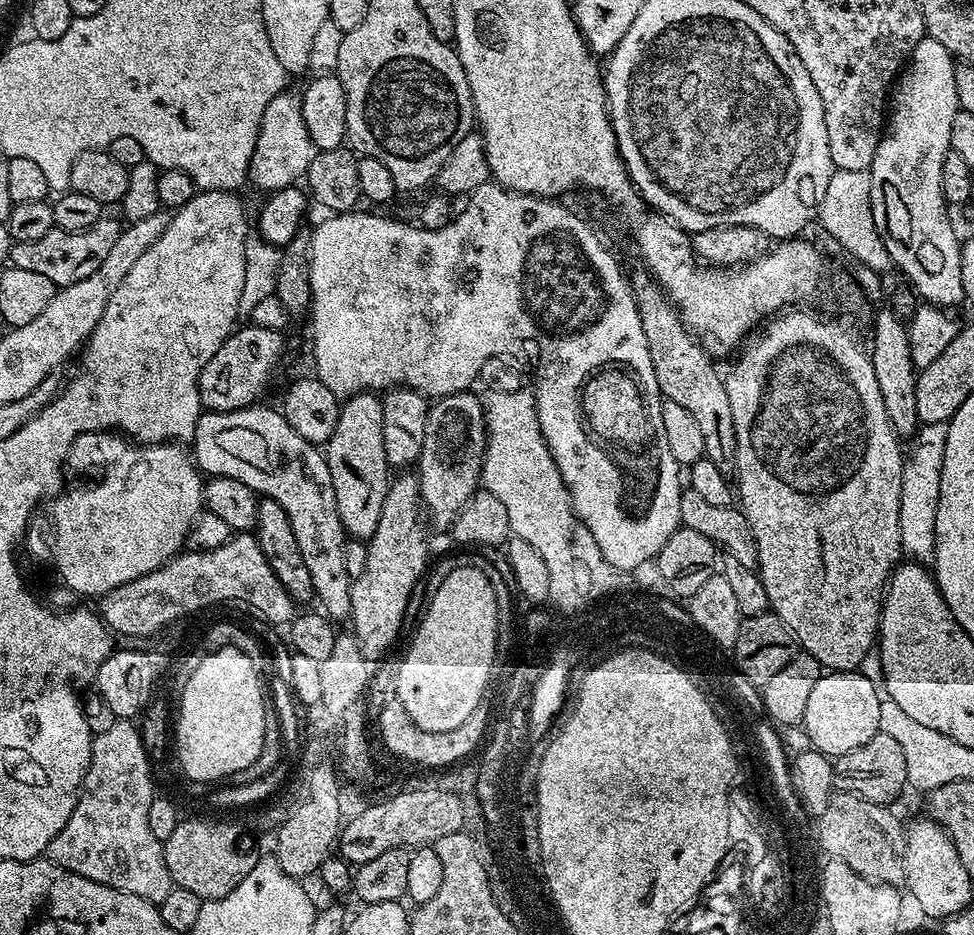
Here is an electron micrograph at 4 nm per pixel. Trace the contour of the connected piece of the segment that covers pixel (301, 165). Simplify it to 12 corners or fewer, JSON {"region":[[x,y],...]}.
{"region":[[300,96],[270,98],[252,155],[251,183],[293,187],[312,139]]}

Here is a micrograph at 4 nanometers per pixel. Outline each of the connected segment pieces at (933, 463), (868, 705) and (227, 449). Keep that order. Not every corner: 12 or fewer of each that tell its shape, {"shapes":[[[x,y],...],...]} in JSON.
{"shapes":[[[920,424],[902,470],[900,547],[933,559],[947,424]],[[821,674],[802,731],[829,758],[880,731],[877,681]],[[201,411],[201,473],[290,518],[323,615],[354,577],[325,453],[283,411]]]}

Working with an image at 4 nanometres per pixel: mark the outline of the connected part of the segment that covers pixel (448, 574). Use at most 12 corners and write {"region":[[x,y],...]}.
{"region":[[443,573],[396,672],[422,730],[477,712],[497,616],[490,579]]}

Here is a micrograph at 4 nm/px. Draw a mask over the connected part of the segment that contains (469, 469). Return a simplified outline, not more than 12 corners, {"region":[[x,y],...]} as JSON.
{"region":[[429,407],[420,502],[447,529],[482,484],[486,408]]}

